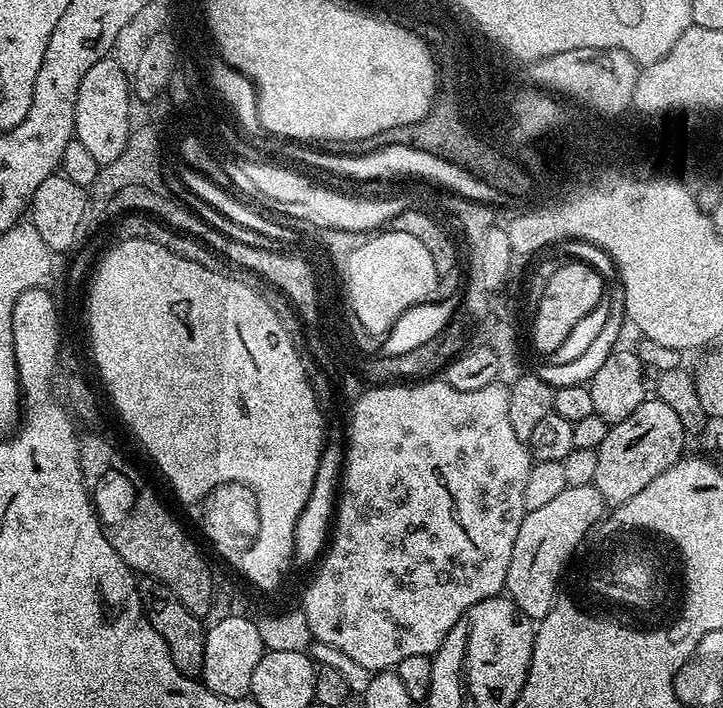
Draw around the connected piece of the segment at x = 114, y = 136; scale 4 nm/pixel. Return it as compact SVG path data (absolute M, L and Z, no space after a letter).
M105 58L94 62L90 70L86 70L86 78L82 78L82 86L78 86L78 98L74 106L74 122L76 130L74 138L86 146L90 158L101 166L114 162L122 150L126 150L126 142L130 131L128 119L132 116L133 97L130 95L130 76L118 61Z

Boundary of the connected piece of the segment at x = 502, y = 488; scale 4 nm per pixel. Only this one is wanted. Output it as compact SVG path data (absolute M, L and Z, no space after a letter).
M428 378L423 382L397 382L387 386L368 386L358 400L351 405L352 421L346 425L346 451L344 453L342 487L335 505L334 531L330 543L319 561L316 573L304 592L302 611L310 622L313 641L335 646L342 654L354 658L358 666L366 666L370 673L395 669L402 658L432 656L442 642L454 630L458 618L478 602L505 591L506 574L510 570L510 554L514 554L514 538L518 538L518 526L522 526L525 514L524 495L526 478L534 457L525 441L514 434L510 426L510 387L497 382L482 386L482 390L454 390L442 378Z

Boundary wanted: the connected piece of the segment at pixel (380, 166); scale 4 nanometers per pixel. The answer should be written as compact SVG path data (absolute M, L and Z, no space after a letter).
M388 146L379 148L374 152L361 152L358 155L334 155L331 152L316 152L314 150L306 150L302 154L303 162L314 168L320 168L319 171L334 173L336 176L350 177L355 180L382 180L385 182L391 181L390 178L398 178L400 176L416 176L426 180L432 180L438 185L442 186L441 189L449 193L457 194L466 199L479 202L484 205L494 206L496 202L504 202L505 195L500 192L496 187L490 186L489 183L482 182L476 175L470 174L469 171L464 170L460 166L456 166L452 162L447 162L445 159L438 158L437 155L429 154L424 150L415 150L413 147L408 146Z

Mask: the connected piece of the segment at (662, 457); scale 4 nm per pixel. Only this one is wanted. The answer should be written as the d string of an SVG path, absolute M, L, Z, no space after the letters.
M646 398L630 418L611 425L602 446L596 449L598 466L592 483L602 494L605 505L625 504L634 494L650 486L662 470L670 470L685 455L686 433L678 414L659 398Z

